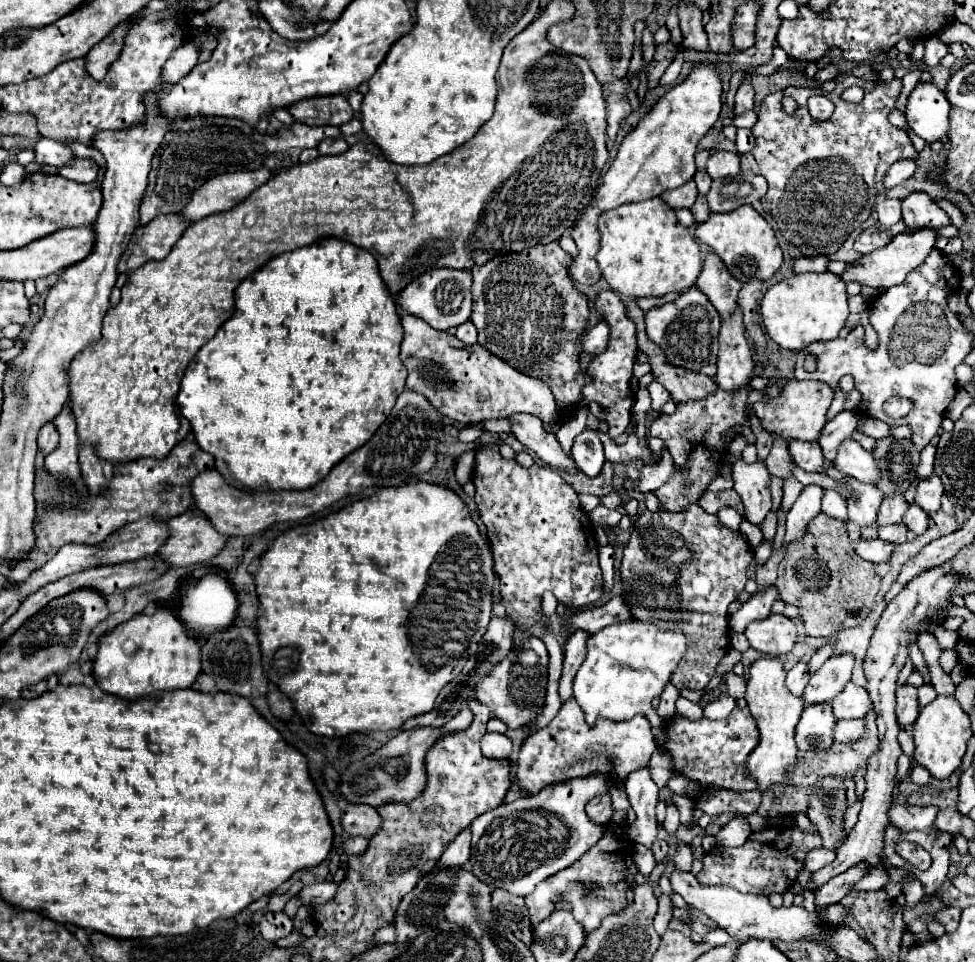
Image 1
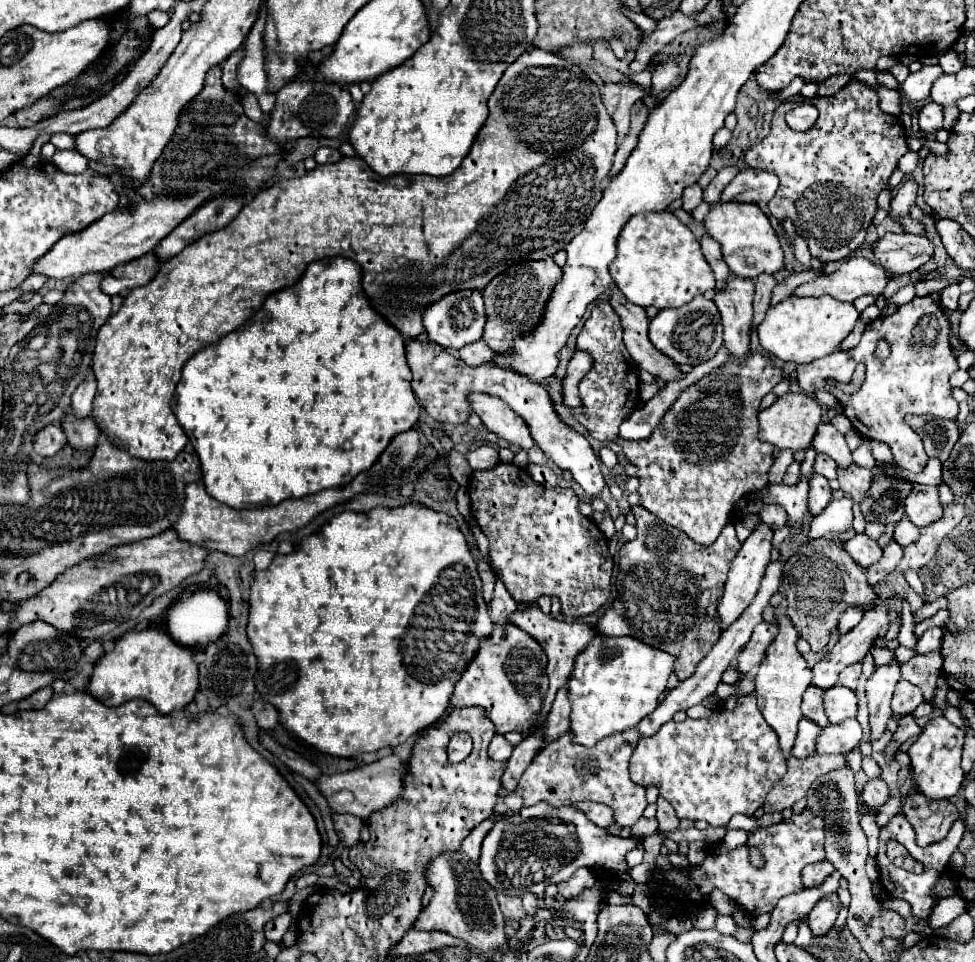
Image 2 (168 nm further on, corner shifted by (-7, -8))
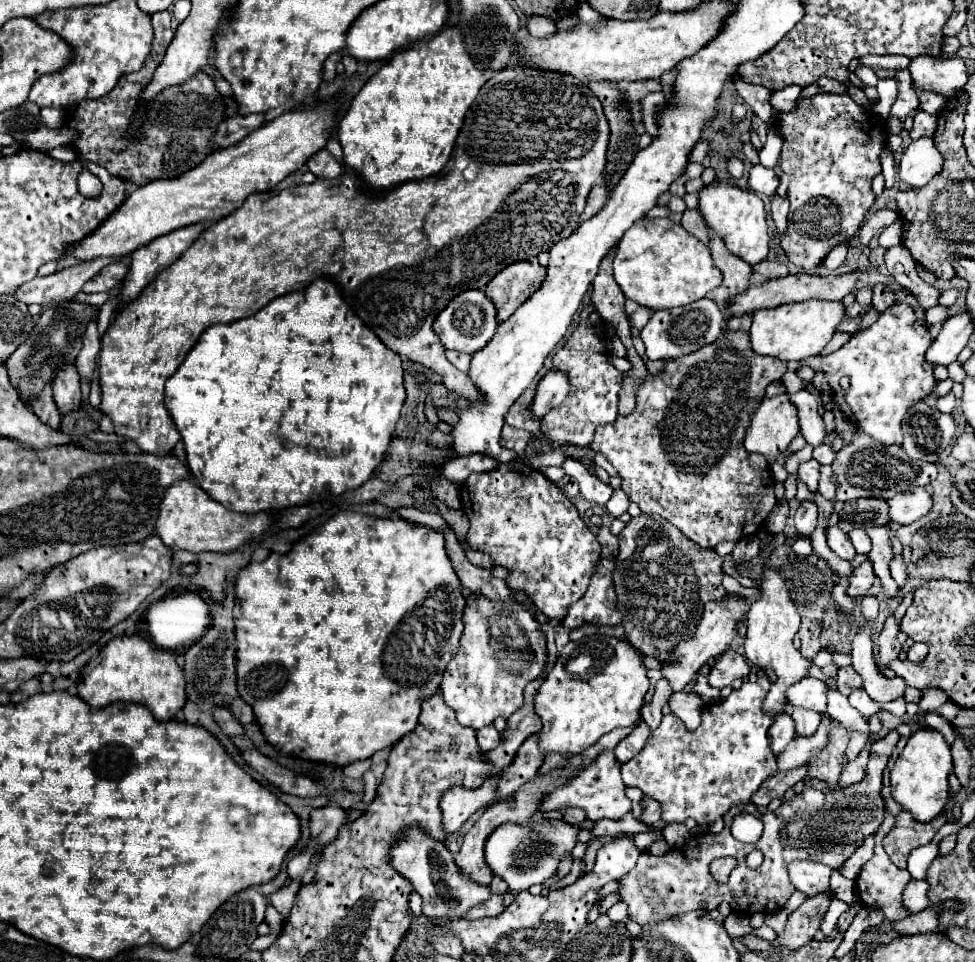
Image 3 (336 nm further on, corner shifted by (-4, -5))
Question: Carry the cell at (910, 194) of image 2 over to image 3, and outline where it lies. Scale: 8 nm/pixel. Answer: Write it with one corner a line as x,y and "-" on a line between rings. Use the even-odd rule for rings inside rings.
922,137
912,141
900,159
898,175
910,187
926,185
934,175
938,175
944,159
940,151
934,147
932,137

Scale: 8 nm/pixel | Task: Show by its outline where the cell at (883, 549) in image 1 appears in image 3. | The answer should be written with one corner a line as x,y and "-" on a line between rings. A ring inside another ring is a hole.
830,525
830,527
826,529
826,541
828,541
828,547
830,547
840,559
846,559
846,561
852,561
852,559
854,559
856,551
854,551
848,535
846,535
842,529

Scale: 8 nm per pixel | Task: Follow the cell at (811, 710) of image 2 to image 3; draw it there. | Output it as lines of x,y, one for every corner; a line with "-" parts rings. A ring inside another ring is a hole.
792,707
790,709
790,717
796,723
796,735
798,737
814,735
818,725
820,725
820,713
808,711
808,709
802,709
802,707

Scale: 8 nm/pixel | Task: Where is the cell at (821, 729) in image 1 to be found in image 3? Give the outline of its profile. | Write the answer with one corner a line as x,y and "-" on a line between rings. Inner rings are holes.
788,713
776,715
776,719
772,723
772,731
768,731
768,735
772,735
772,751
776,751
776,755
782,753
786,749
786,745
796,737
792,717

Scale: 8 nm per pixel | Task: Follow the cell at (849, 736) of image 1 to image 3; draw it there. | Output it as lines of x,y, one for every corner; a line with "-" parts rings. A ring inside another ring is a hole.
824,715
822,723
816,731
816,735
812,737
796,737
786,749
784,753
776,755
776,765
778,771
788,771
792,767
800,767
804,765
812,755
818,755
822,751
822,747
828,741
828,733
830,733
830,719

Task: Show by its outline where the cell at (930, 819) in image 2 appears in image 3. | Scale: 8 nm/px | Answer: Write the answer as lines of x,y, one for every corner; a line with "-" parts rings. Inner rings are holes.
900,811
896,815
896,827
888,833
884,839
884,849
890,855
890,859
900,867
906,869
906,859
912,849
926,845
932,841
936,831
946,823
946,815
938,815
936,819
928,823
920,823
912,819
908,811

